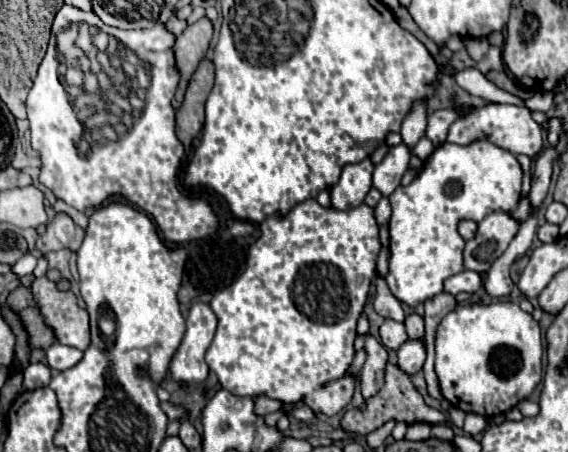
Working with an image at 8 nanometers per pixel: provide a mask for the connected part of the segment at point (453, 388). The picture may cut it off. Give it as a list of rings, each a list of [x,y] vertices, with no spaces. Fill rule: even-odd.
[[[497,301],[491,305],[459,305],[445,315],[439,325],[439,335],[435,335],[435,373],[439,377],[443,397],[453,407],[483,417],[507,413],[511,407],[515,407],[519,401],[527,399],[535,391],[543,377],[541,357],[543,345],[539,325],[529,313],[525,313],[517,303],[511,301]]]

